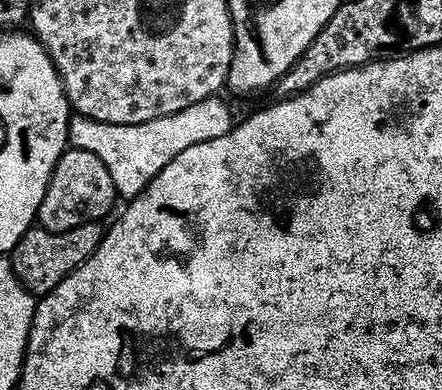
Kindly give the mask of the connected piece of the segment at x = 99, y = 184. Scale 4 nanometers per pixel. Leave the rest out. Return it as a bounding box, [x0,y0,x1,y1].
[37,149,115,234]

